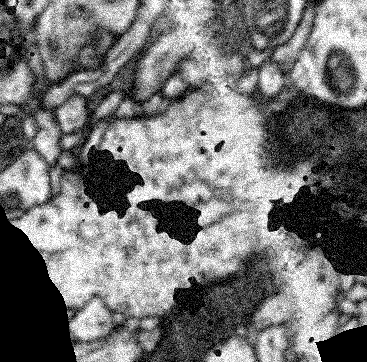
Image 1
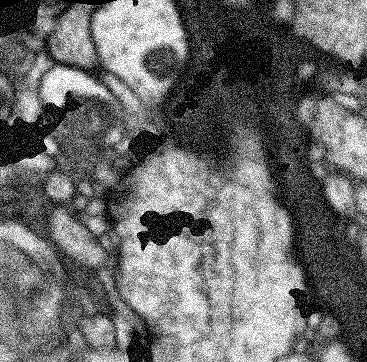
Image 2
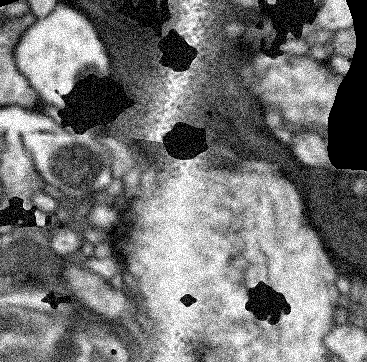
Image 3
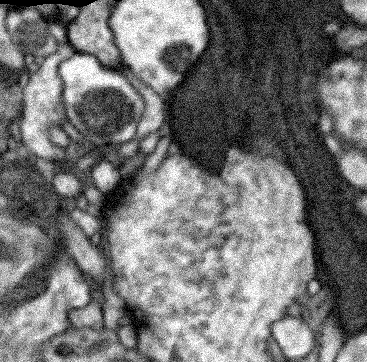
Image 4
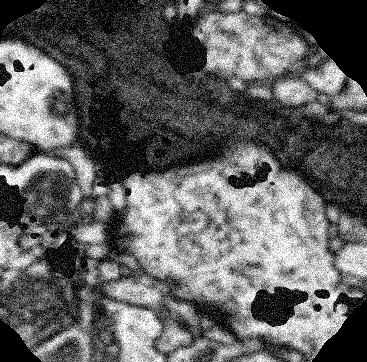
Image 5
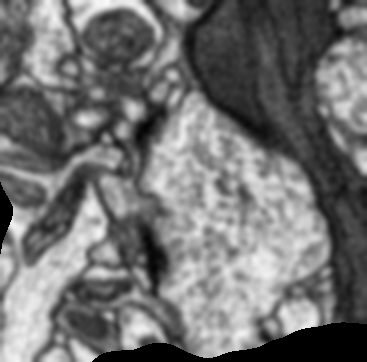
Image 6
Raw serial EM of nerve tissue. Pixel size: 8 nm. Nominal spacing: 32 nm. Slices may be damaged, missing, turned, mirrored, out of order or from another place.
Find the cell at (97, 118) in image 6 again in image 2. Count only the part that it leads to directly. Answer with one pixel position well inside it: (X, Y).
(60, 187)

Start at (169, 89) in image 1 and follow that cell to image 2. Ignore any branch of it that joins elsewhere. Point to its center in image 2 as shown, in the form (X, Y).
(100, 225)

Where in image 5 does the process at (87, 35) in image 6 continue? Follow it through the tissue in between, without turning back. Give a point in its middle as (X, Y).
(39, 191)

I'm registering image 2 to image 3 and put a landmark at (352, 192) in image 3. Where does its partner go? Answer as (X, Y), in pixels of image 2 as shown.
(347, 239)

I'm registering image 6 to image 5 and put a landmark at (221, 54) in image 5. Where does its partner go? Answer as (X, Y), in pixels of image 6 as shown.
(337, 80)

